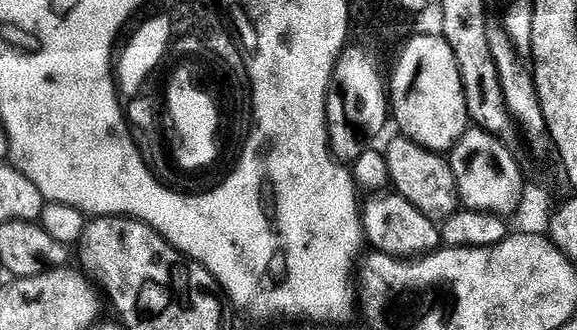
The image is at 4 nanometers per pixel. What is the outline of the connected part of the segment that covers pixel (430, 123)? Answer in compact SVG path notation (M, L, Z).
M442 34L416 41L406 38L403 45L405 48L393 67L393 80L391 77L387 83L392 118L405 126L402 128L409 138L432 151L448 152L471 123L455 53Z

